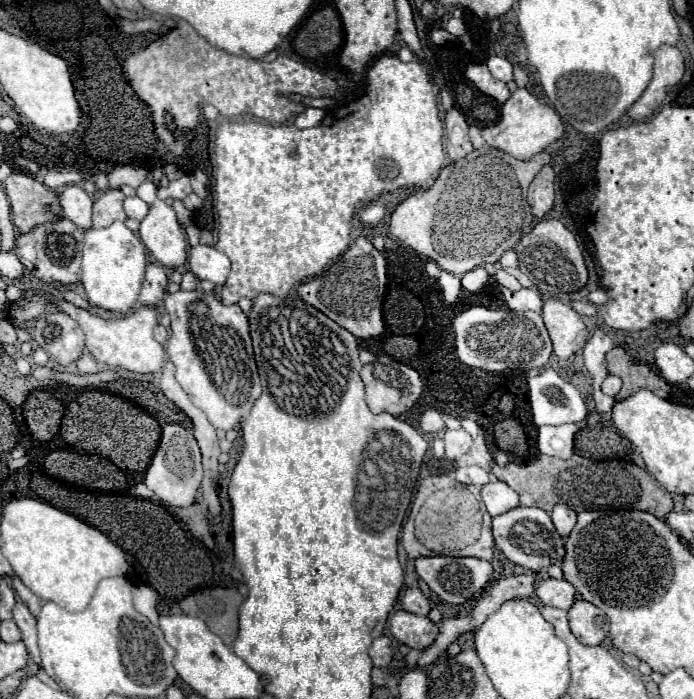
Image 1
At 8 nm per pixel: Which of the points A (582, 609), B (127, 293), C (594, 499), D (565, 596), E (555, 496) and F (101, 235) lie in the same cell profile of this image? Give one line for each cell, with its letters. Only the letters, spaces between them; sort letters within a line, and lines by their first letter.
A
B F
C E
D

